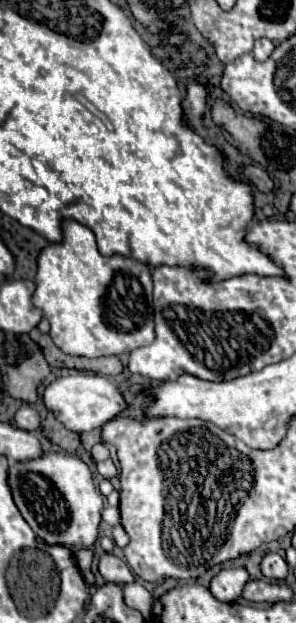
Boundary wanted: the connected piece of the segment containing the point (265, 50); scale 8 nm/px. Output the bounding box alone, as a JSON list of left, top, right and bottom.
[253,38,275,62]

